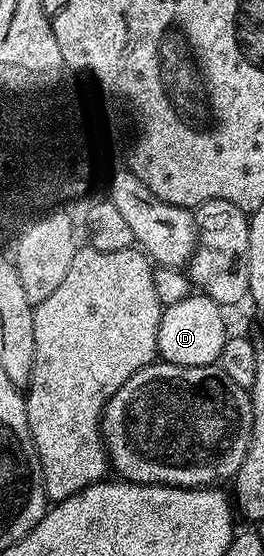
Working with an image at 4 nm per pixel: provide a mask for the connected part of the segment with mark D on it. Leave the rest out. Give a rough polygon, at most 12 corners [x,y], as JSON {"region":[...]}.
{"region":[[193,293],[160,312],[159,358],[211,367],[225,308]]}

